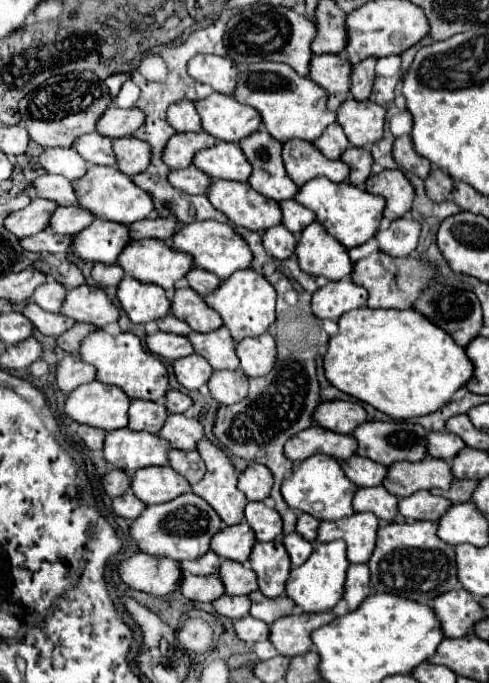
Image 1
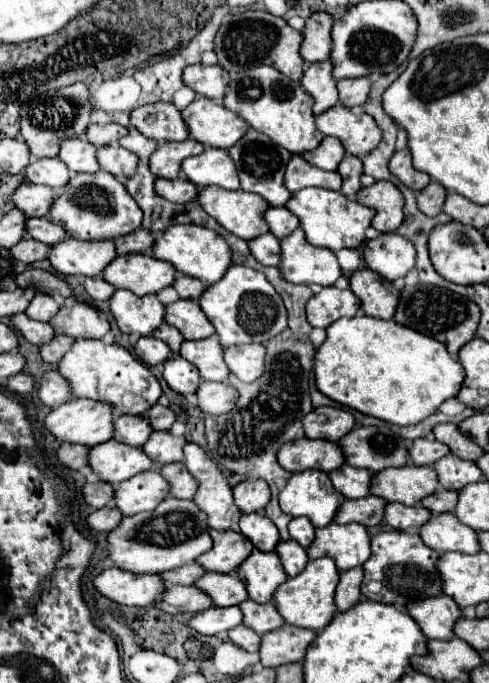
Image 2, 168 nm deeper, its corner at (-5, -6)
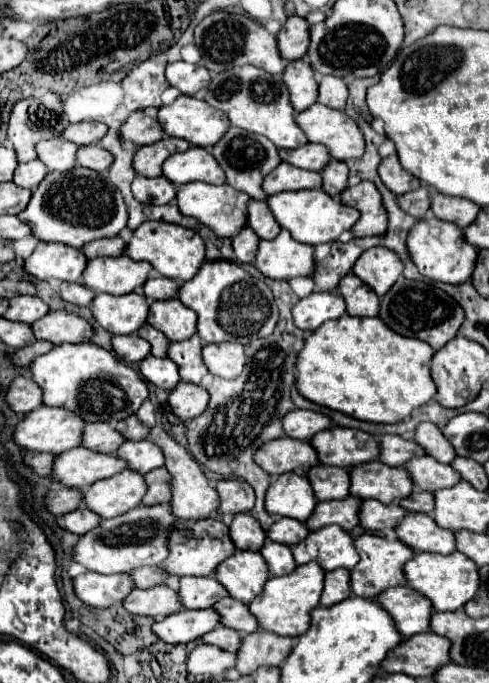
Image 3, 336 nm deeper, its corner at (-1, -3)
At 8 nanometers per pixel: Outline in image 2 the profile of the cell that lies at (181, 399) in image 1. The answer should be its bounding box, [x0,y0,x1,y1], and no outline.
[144,404,176,430]

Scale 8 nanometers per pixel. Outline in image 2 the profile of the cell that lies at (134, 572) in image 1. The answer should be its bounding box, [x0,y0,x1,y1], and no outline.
[94,568,166,606]

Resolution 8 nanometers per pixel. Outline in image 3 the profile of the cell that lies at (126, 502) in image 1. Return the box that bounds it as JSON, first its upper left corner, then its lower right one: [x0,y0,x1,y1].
[56,507,100,535]

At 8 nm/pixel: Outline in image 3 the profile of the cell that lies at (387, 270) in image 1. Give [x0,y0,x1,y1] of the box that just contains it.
[338,273,380,317]

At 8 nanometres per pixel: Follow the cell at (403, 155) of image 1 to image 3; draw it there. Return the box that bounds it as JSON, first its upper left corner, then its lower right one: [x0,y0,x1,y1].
[378,155,420,195]

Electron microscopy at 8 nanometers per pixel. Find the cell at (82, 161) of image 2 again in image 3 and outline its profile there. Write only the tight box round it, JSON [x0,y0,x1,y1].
[36,137,78,171]

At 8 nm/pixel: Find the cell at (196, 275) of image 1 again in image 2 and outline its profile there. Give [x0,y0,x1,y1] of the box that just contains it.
[174,276,206,300]

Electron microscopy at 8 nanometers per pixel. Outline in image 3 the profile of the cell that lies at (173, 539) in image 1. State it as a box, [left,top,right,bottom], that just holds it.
[72,505,174,573]

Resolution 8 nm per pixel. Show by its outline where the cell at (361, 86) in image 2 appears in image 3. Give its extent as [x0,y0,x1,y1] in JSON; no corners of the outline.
[318,77,348,111]

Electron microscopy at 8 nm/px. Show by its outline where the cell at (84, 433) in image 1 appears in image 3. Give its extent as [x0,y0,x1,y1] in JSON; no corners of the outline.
[24,453,54,477]

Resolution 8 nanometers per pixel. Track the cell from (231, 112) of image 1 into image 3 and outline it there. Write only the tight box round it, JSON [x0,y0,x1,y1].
[156,95,230,147]

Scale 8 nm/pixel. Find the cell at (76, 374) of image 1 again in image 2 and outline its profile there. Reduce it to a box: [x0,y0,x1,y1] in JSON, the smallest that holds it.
[38,368,70,408]

